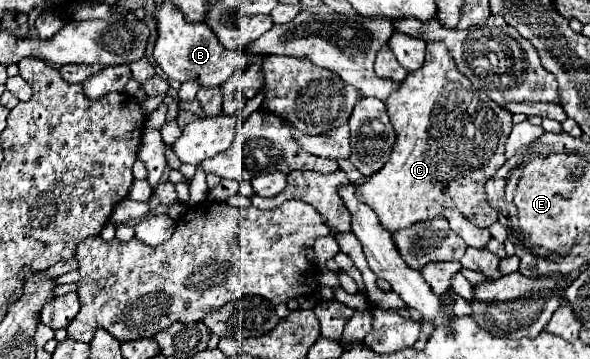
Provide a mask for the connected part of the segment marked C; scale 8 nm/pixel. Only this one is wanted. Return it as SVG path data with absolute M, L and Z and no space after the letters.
M442 43L426 45L426 65L408 73L398 91L394 91L394 95L384 103L390 121L398 131L396 147L388 163L356 191L356 197L376 211L382 227L396 233L418 221L442 215L444 209L462 209L462 215L478 227L490 227L496 223L498 213L488 205L484 185L506 163L504 143L512 131L512 113L504 111L484 91L474 89L470 79L458 71L452 55L442 47Z

